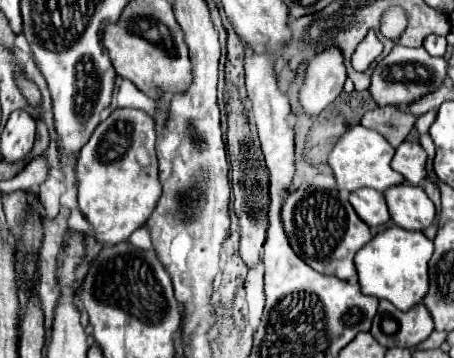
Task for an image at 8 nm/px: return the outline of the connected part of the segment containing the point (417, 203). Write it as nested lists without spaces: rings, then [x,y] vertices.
[[[396,184],[384,192],[390,218],[406,230],[424,230],[434,220],[434,204],[422,186]]]

